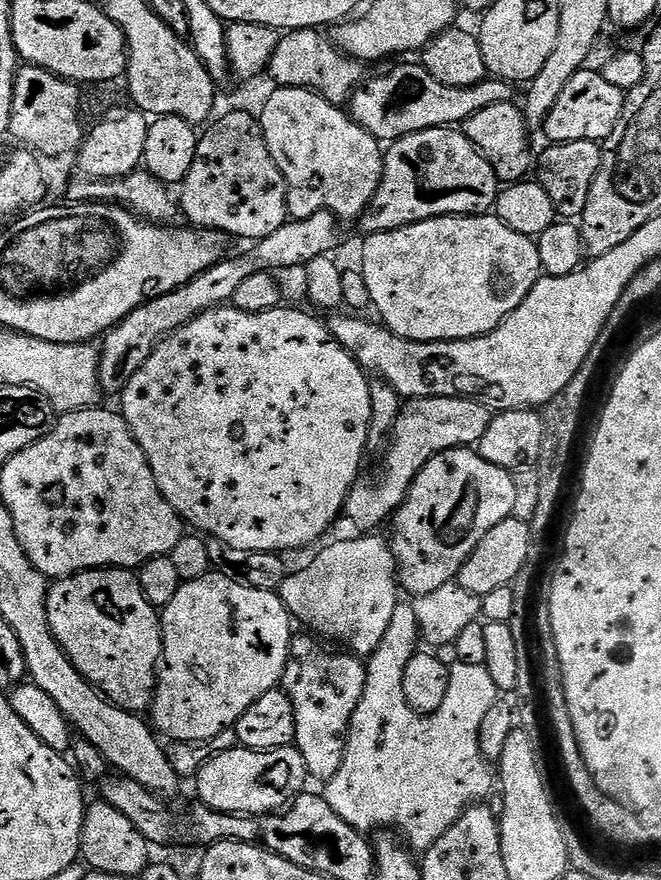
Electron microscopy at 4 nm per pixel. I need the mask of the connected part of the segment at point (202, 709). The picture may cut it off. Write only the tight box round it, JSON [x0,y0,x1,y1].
[150,570,294,742]

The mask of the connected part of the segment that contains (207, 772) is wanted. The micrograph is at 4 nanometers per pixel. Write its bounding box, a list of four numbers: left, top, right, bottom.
[194,746,309,816]

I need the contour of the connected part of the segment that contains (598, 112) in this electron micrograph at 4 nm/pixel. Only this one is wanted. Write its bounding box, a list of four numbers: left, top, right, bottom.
[542,70,626,144]

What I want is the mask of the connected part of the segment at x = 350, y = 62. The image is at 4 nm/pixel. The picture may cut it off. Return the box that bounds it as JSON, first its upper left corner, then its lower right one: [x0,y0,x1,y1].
[266,28,366,105]

